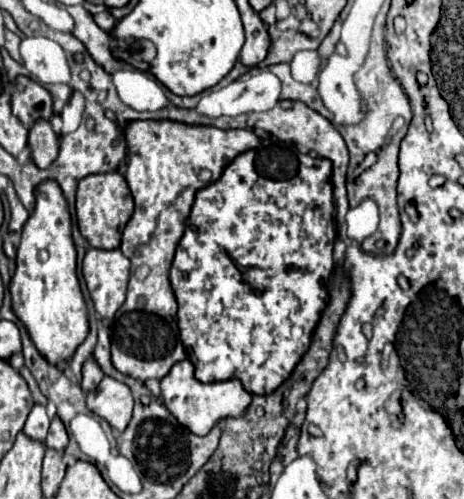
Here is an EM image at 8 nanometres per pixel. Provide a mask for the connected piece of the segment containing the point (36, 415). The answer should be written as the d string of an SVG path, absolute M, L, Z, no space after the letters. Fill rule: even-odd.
M35 405L27 417L27 423L23 427L23 433L29 435L33 441L45 443L45 435L49 431L49 423L51 419L47 417L47 411L43 405Z

